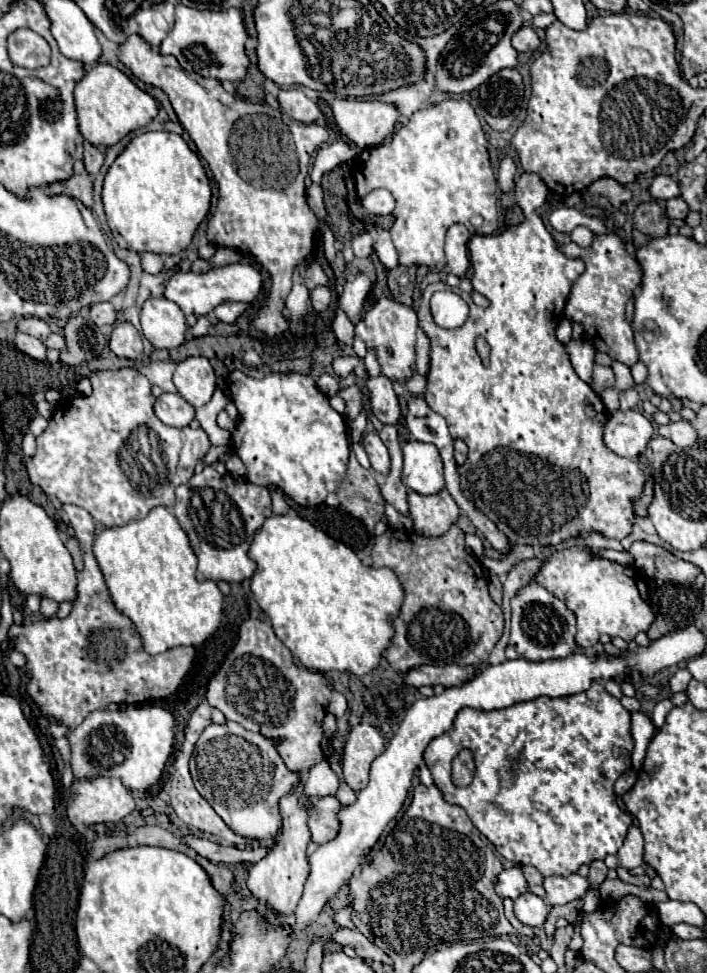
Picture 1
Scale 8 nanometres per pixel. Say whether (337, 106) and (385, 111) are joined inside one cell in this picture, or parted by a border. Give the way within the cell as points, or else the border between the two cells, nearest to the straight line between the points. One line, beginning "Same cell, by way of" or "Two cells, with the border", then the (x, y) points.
Same cell, by way of (361, 118)

